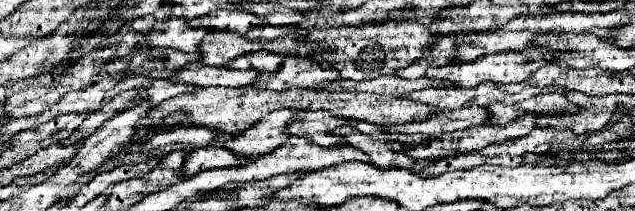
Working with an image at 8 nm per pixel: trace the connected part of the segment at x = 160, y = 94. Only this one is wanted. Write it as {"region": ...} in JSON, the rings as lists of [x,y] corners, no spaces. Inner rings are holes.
{"region":[[[157,79],[157,85],[159,85],[159,87],[155,87],[155,91],[149,91],[148,95],[149,99],[156,103],[161,103],[182,93],[194,92],[200,88],[185,83],[174,83],[165,79]]]}

